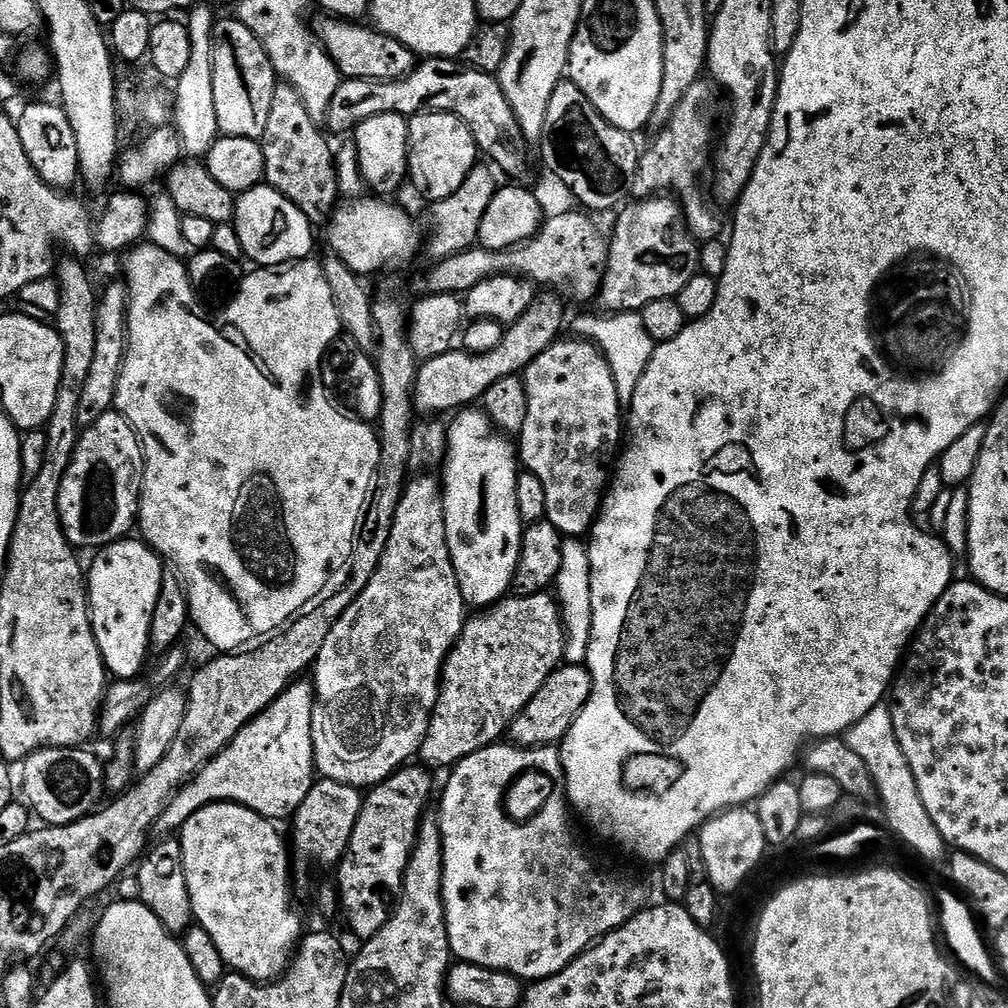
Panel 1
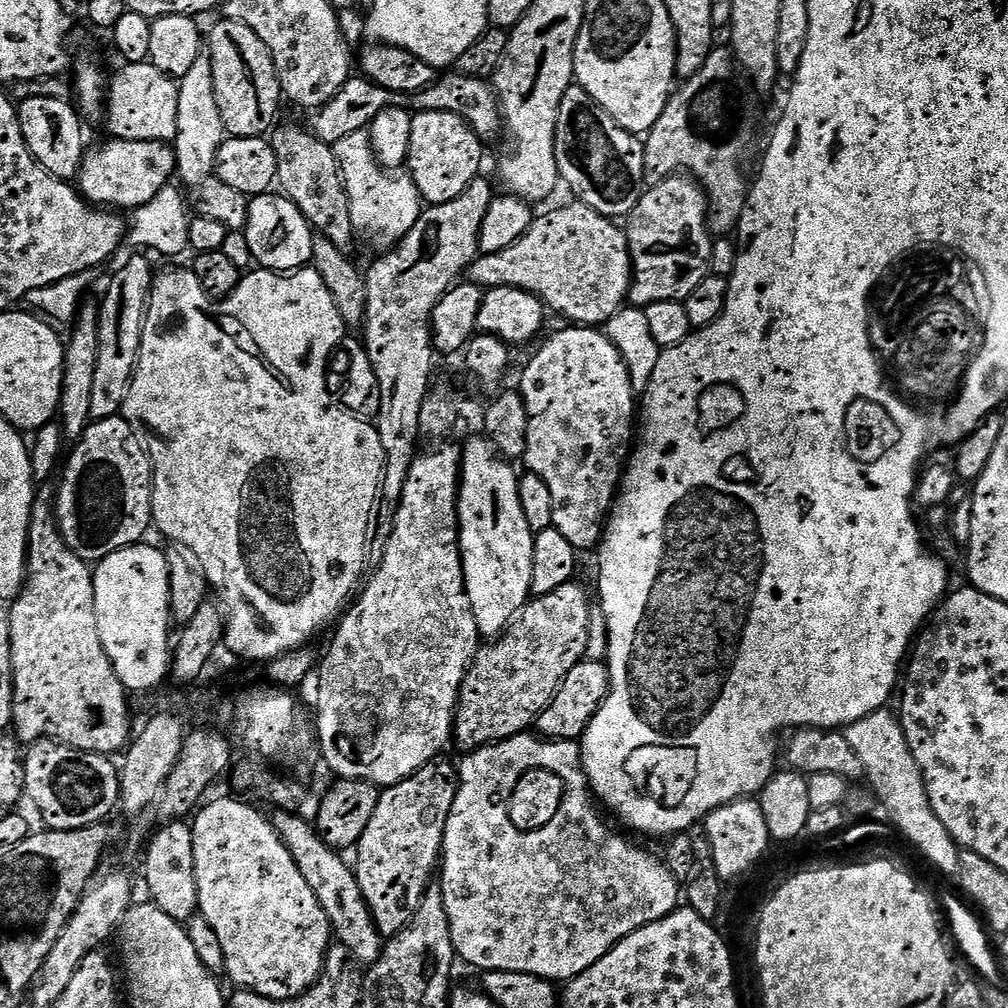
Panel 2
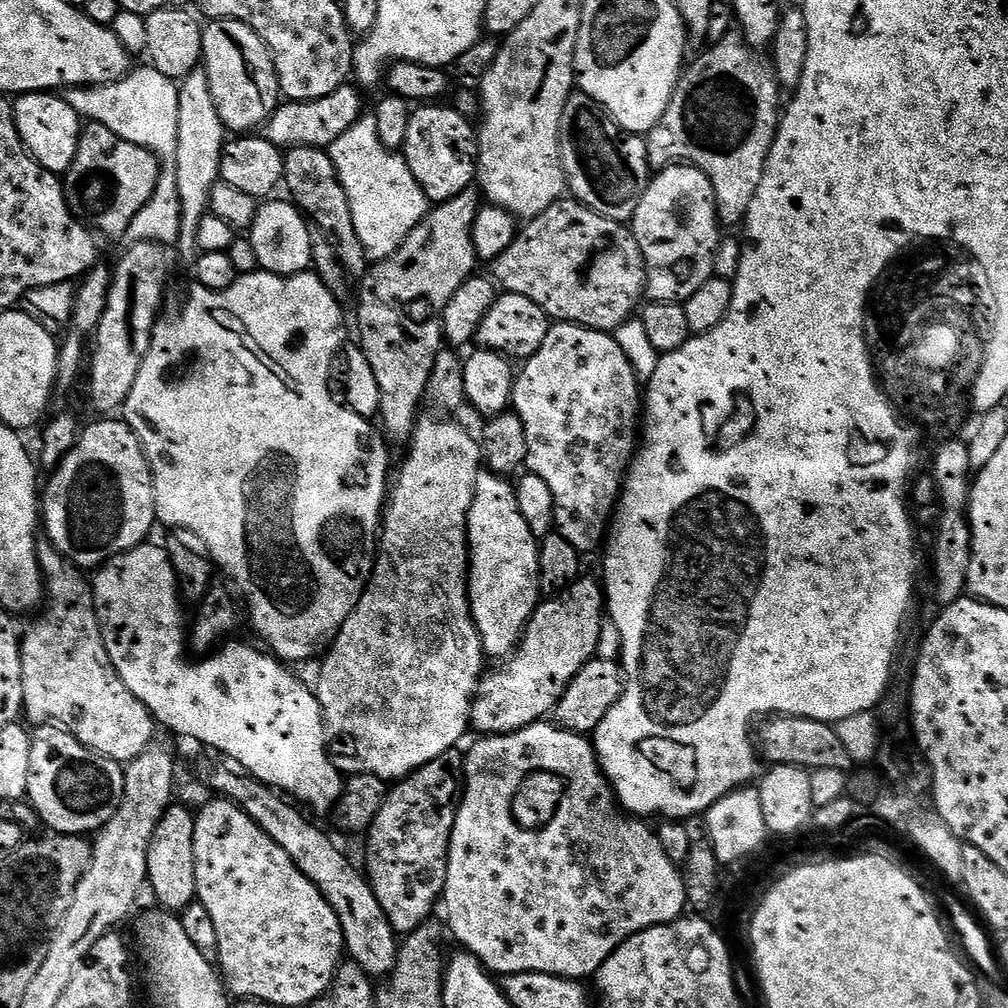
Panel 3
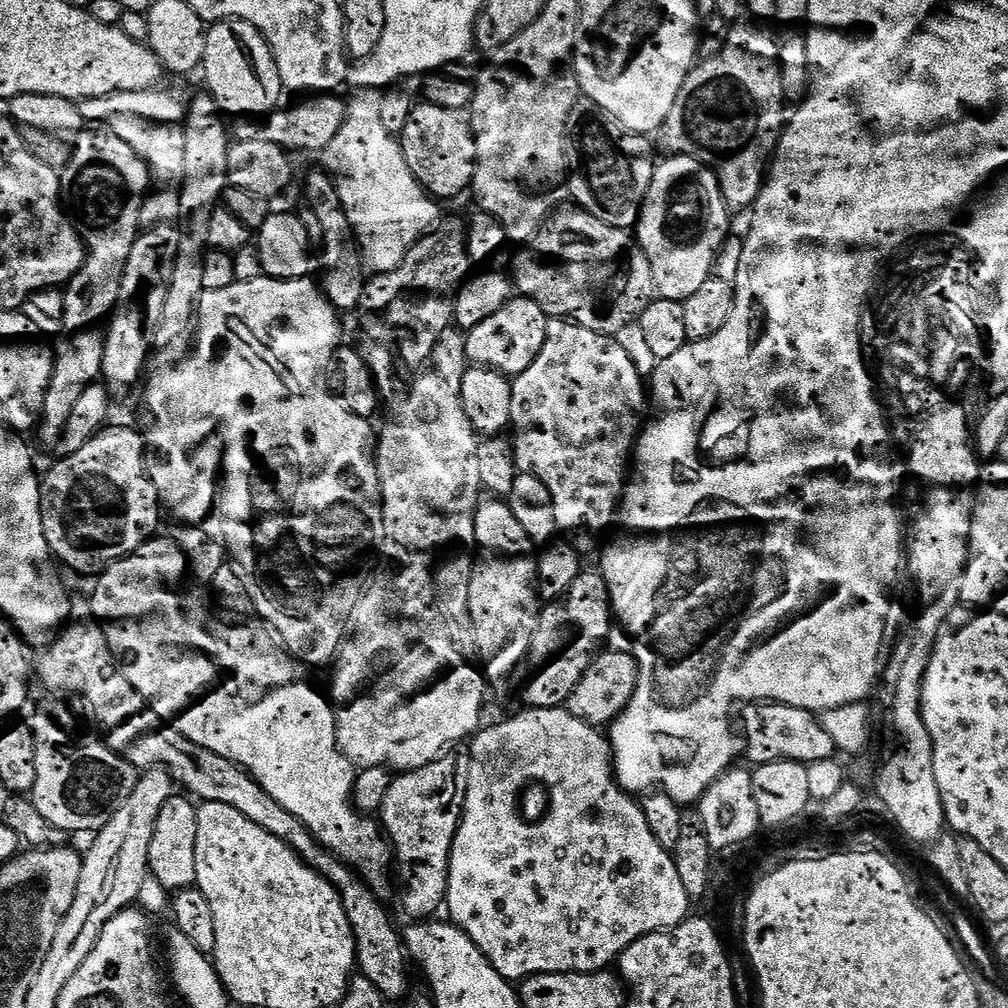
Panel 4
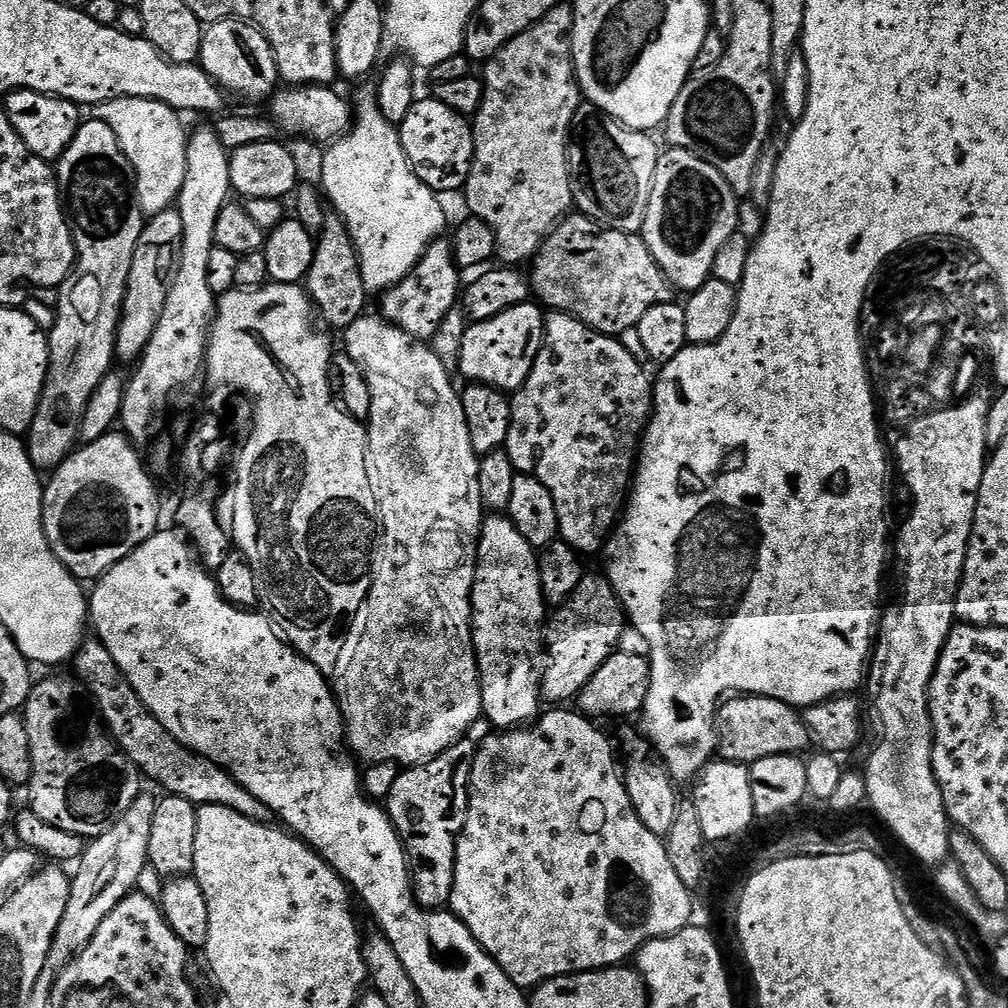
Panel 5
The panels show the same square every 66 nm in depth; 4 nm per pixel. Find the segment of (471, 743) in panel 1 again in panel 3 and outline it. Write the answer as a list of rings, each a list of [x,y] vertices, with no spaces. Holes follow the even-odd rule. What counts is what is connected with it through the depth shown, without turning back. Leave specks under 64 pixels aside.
[[[577,578],[563,589],[559,594],[552,594],[547,597],[543,602],[537,604],[534,614],[528,620],[528,625],[524,628],[524,635],[521,636],[519,645],[515,652],[511,656],[507,657],[503,661],[504,664],[501,668],[496,668],[485,671],[480,677],[480,687],[476,694],[476,699],[472,701],[472,723],[473,729],[477,728],[480,734],[487,734],[490,736],[501,736],[504,732],[517,732],[522,730],[526,726],[531,724],[539,724],[545,719],[547,714],[555,713],[556,704],[562,698],[562,694],[566,694],[566,686],[570,686],[570,682],[578,674],[578,670],[582,670],[582,666],[585,662],[596,656],[596,647],[598,646],[598,634],[600,633],[600,625],[602,623],[602,613],[606,608],[606,593],[602,587],[601,581],[596,580],[584,580],[585,578]]]

